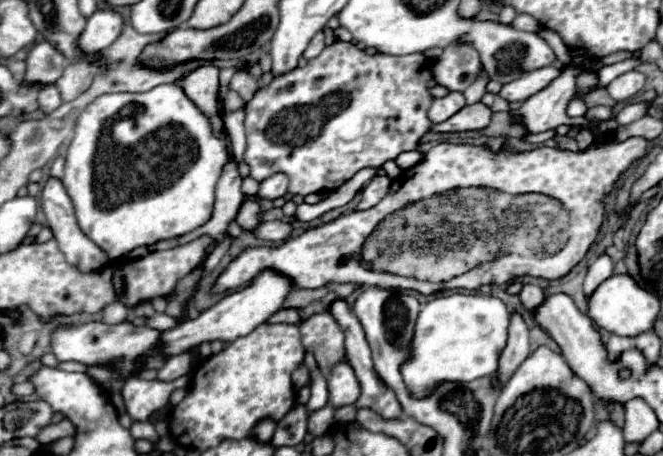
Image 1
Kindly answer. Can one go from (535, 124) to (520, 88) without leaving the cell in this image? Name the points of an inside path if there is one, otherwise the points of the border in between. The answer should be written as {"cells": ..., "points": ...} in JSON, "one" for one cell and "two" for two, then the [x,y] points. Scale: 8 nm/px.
{"cells":"two","points":[[515,106],[525,102],[535,93],[539,93],[539,91],[548,87],[557,77],[562,75],[562,68]]}

